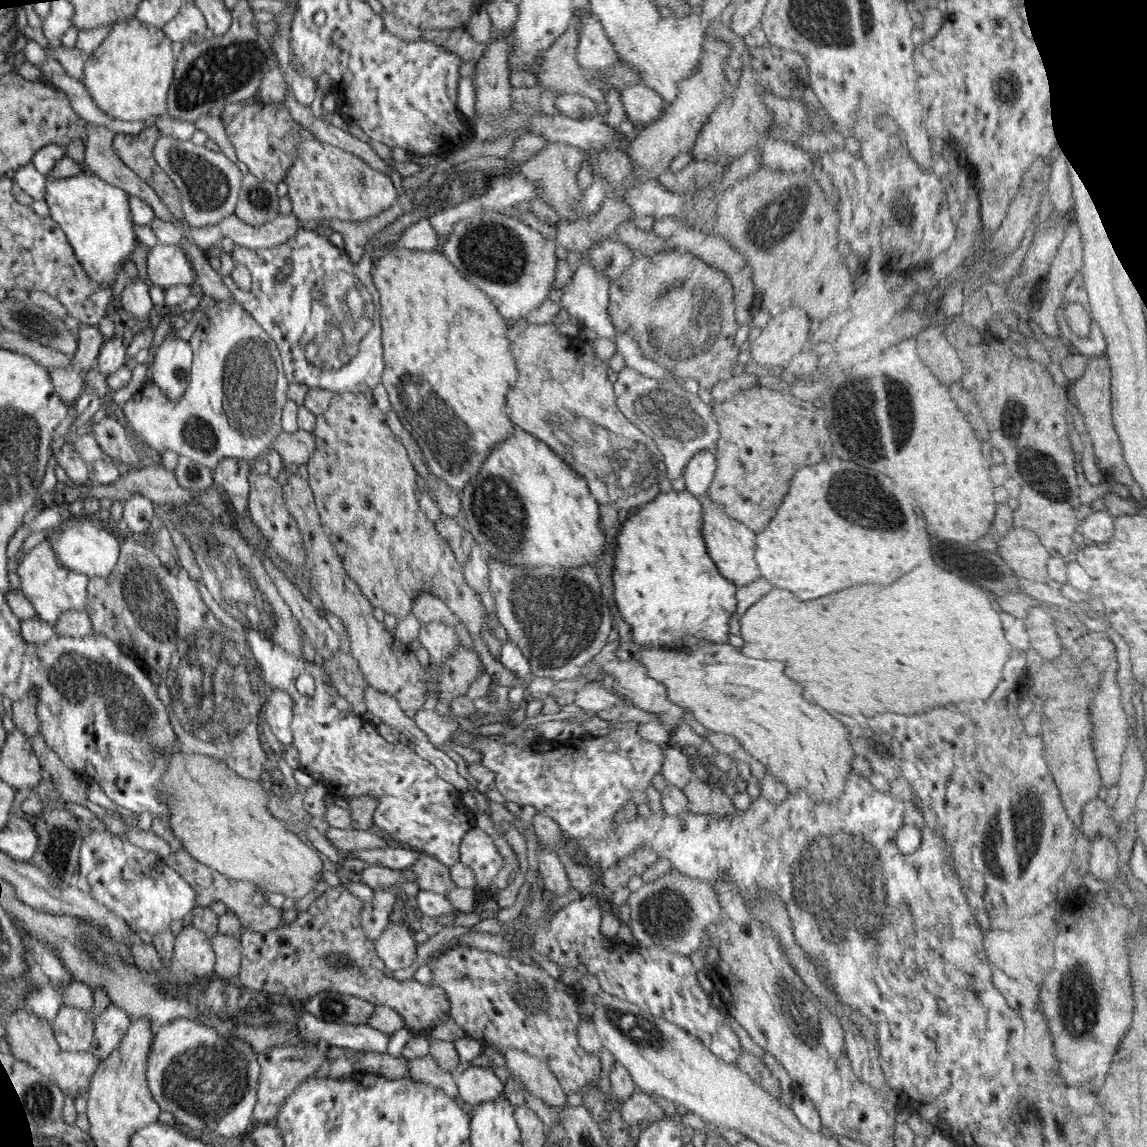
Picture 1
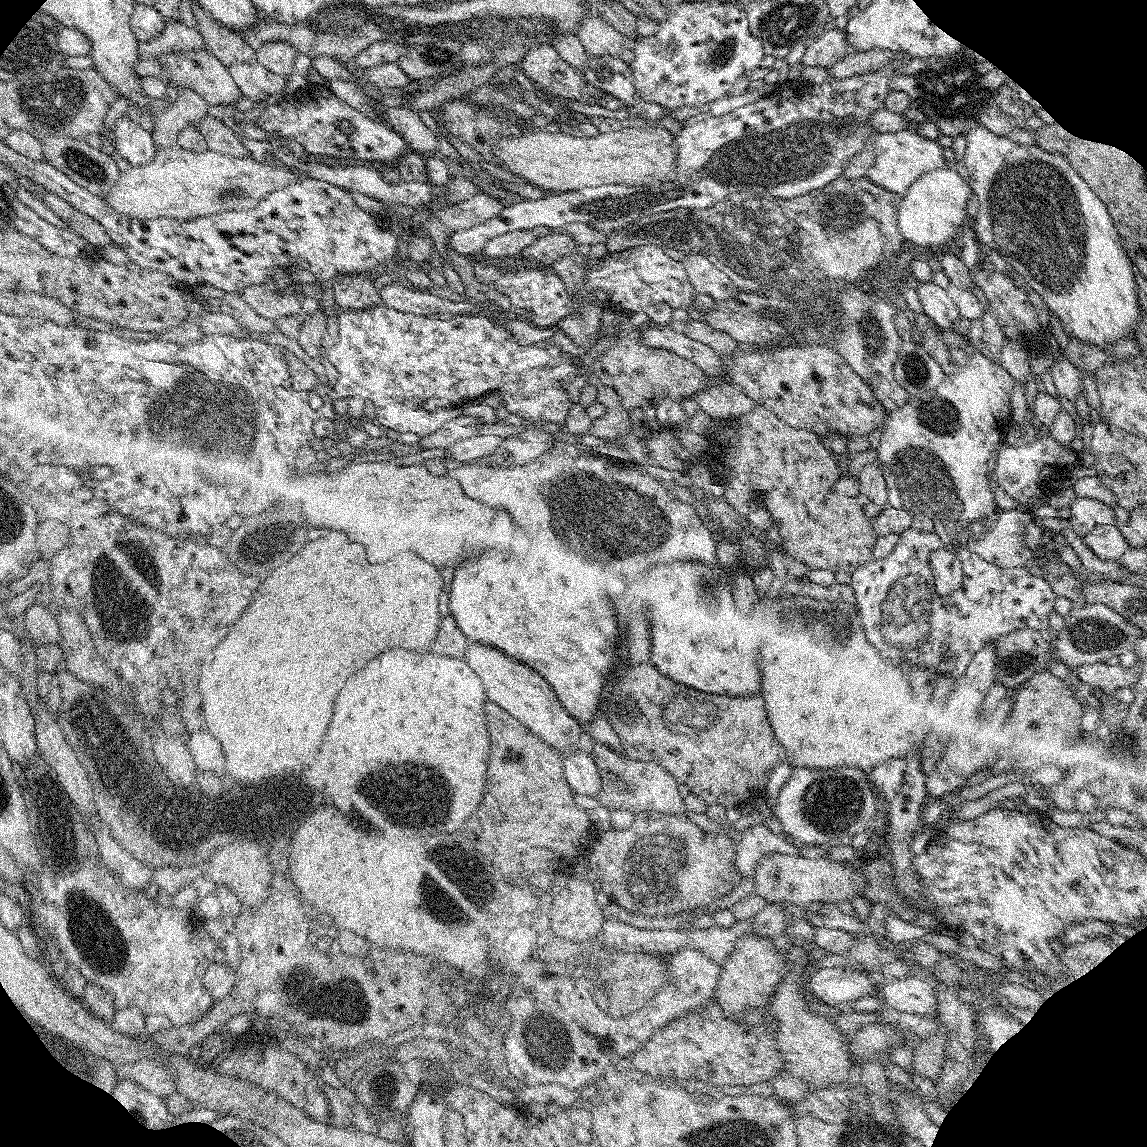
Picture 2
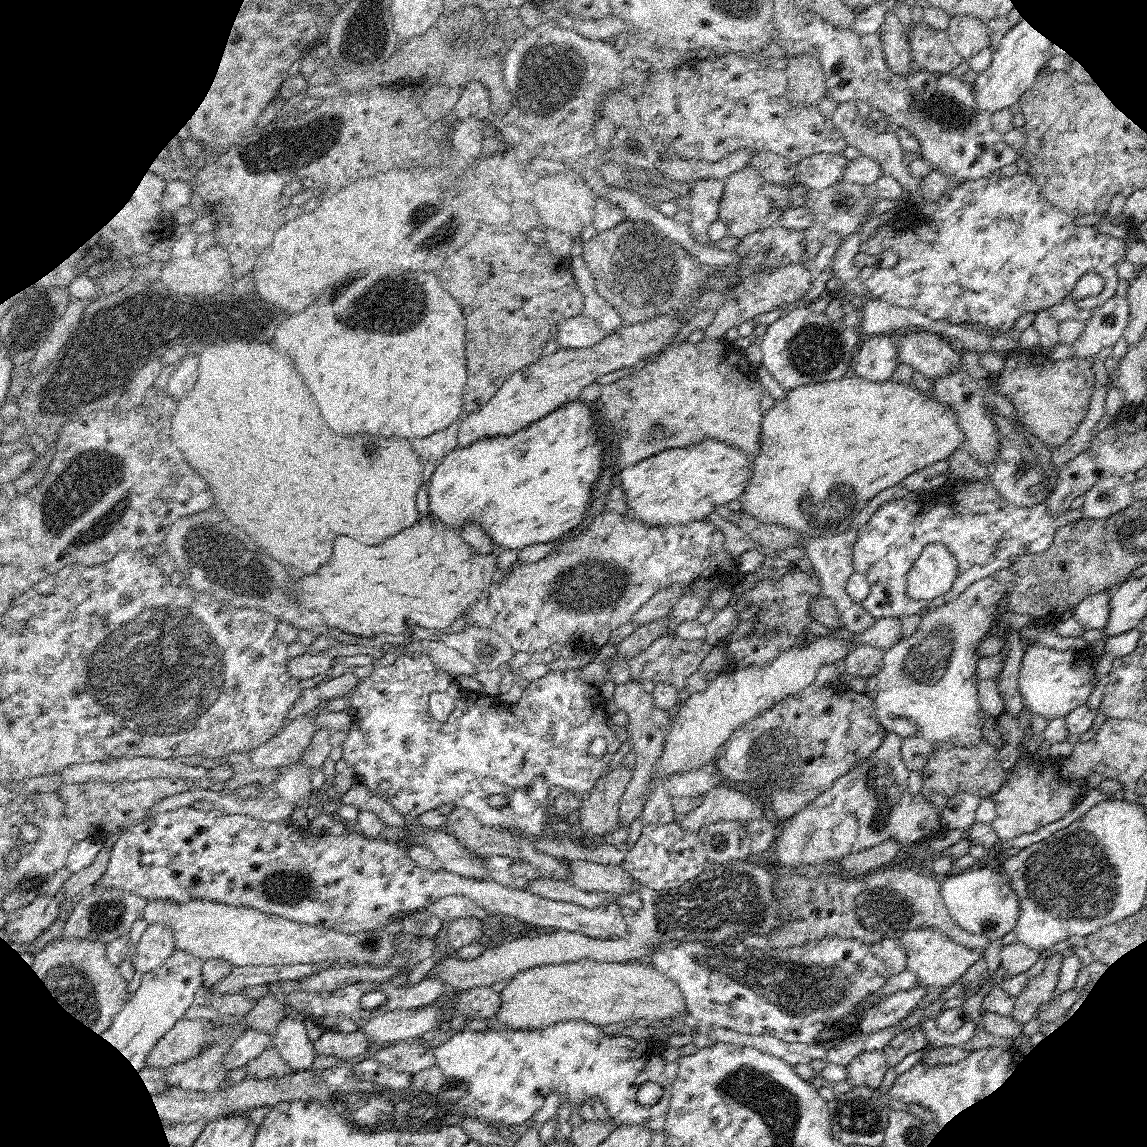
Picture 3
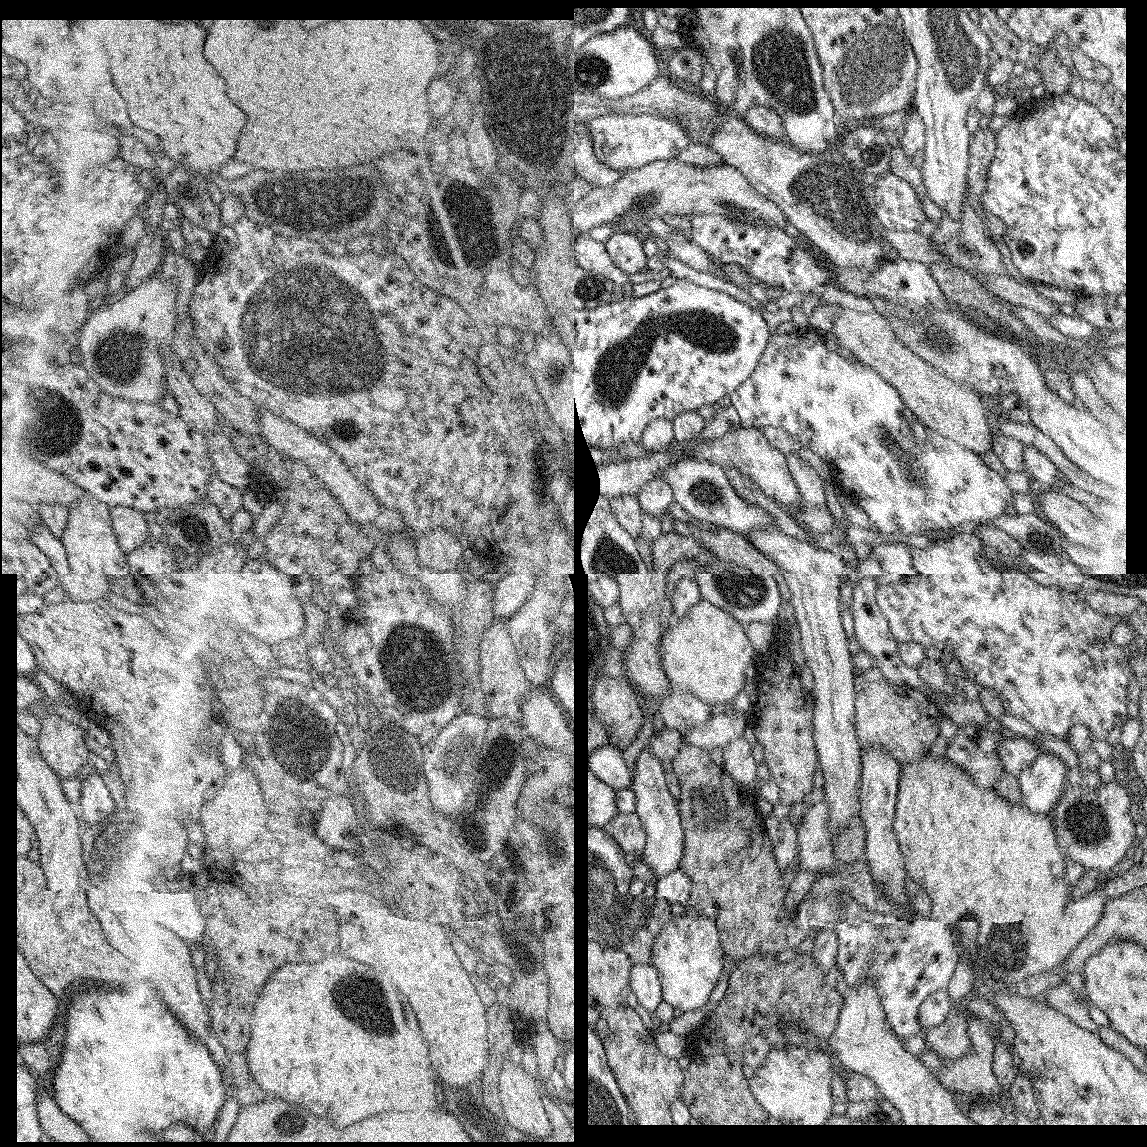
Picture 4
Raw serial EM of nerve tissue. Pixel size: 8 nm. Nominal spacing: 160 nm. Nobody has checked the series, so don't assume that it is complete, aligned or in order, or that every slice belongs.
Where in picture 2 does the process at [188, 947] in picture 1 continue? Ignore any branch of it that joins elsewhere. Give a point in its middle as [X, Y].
[596, 37]

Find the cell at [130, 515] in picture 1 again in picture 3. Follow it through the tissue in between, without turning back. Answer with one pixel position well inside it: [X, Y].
[958, 813]

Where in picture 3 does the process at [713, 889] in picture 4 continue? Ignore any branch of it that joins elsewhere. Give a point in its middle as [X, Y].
[1087, 556]

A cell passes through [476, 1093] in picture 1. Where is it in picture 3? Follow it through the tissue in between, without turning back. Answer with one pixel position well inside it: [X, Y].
[291, 1040]

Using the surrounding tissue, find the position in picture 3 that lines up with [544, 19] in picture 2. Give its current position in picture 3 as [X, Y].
[585, 1139]

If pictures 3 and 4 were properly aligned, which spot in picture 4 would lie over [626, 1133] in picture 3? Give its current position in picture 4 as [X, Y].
[763, 426]

